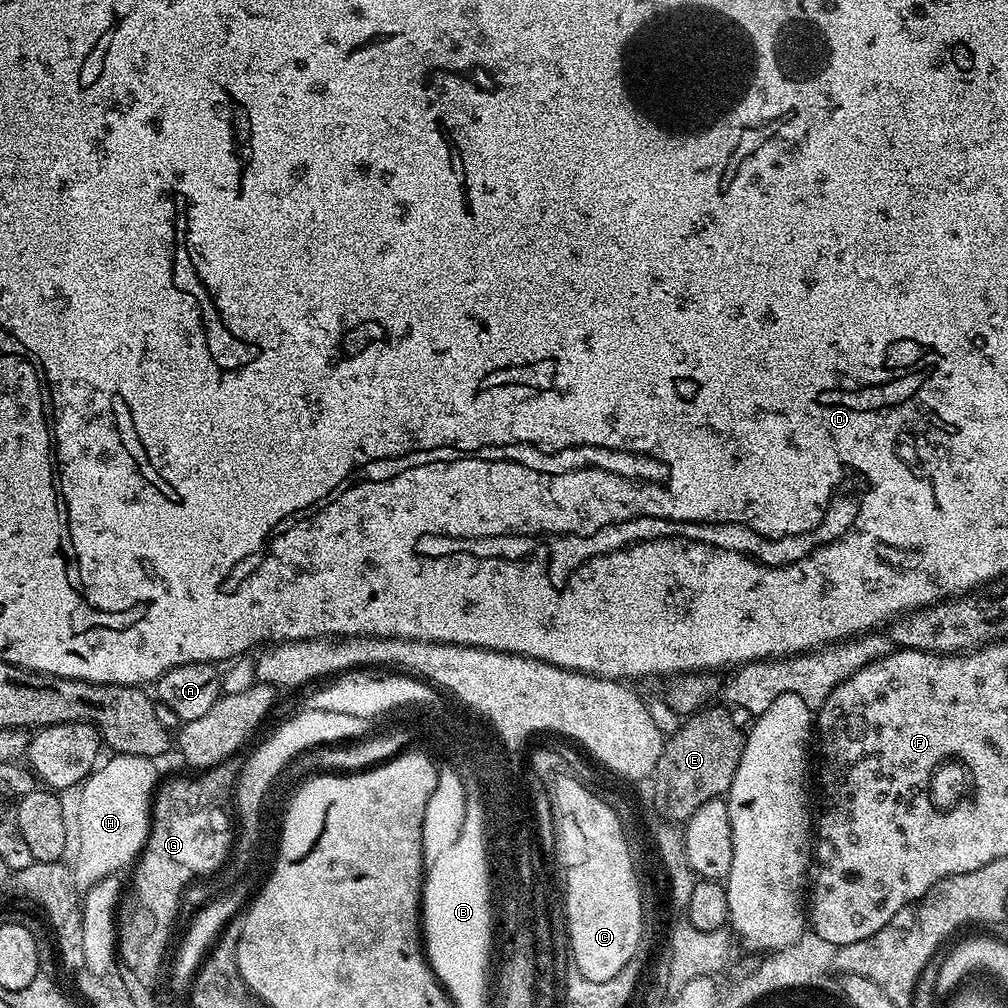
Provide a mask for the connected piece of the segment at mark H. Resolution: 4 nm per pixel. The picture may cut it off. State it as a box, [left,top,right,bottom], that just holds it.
[72,753,160,892]

